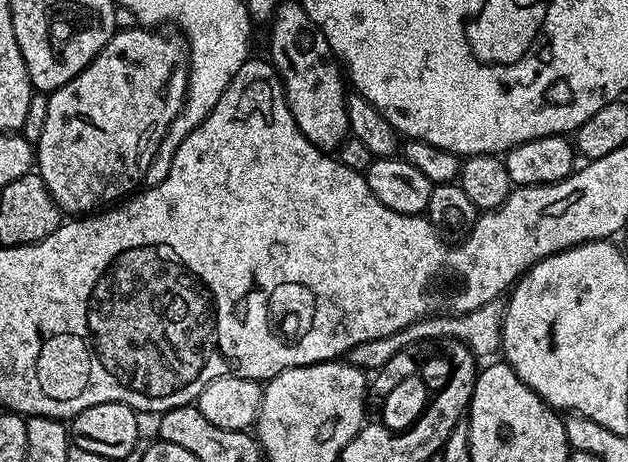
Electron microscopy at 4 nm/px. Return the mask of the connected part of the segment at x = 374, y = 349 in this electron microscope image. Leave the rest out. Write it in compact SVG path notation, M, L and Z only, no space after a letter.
M496 300L489 304L481 304L481 308L473 312L464 314L444 312L440 318L424 316L389 336L381 336L377 340L365 340L365 344L357 344L357 348L352 349L355 351L355 361L352 363L368 372L378 372L385 364L389 364L389 360L393 360L393 356L397 356L397 352L410 346L430 343L430 338L435 338L434 340L453 338L456 342L463 342L477 356L491 354L494 350L496 353L497 346L496 343L495 346L491 343L491 338L498 339L503 333L503 308L504 303Z

